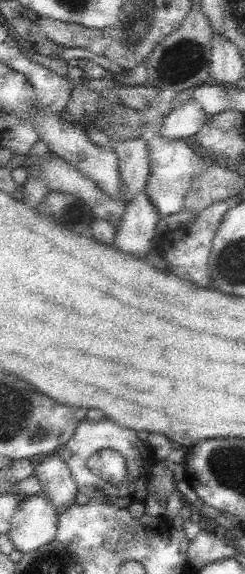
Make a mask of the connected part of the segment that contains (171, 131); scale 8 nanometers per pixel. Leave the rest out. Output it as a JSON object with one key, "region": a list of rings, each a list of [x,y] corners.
{"region":[[[187,100],[174,106],[162,119],[164,123],[158,133],[169,140],[182,140],[192,139],[209,116],[198,102]]]}

